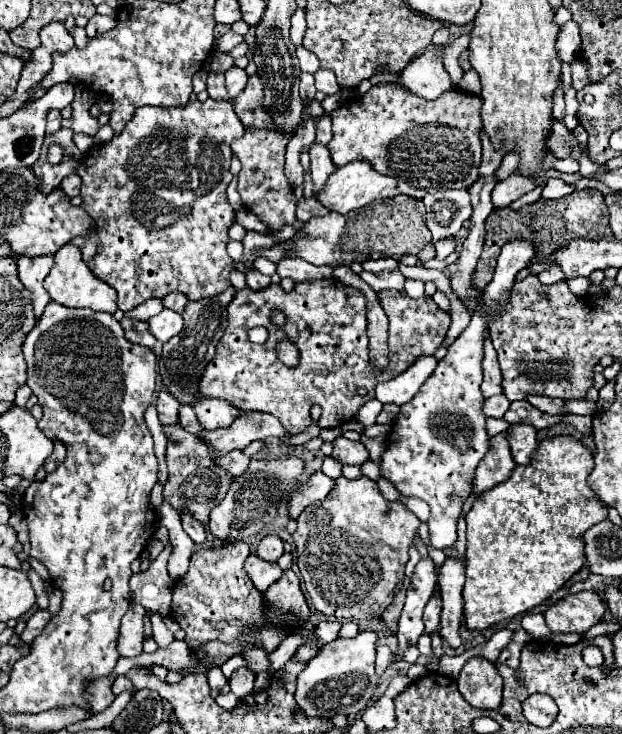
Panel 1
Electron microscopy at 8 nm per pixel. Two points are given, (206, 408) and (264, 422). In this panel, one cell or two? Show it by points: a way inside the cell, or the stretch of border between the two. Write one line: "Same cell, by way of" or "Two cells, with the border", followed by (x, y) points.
Two cells, with the border (203, 430), (213, 431), (216, 429), (229, 427), (241, 415), (241, 412)

